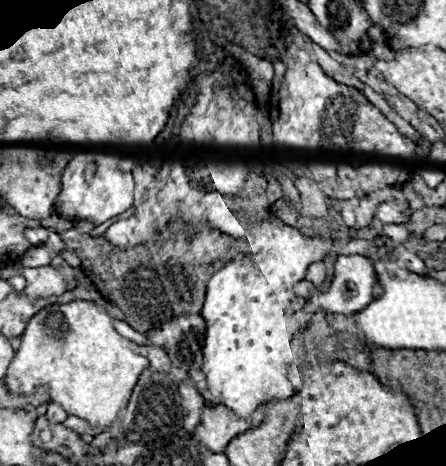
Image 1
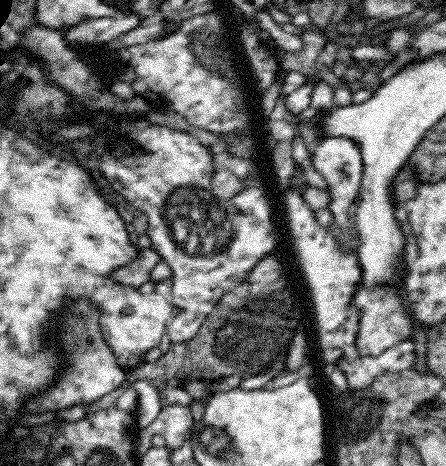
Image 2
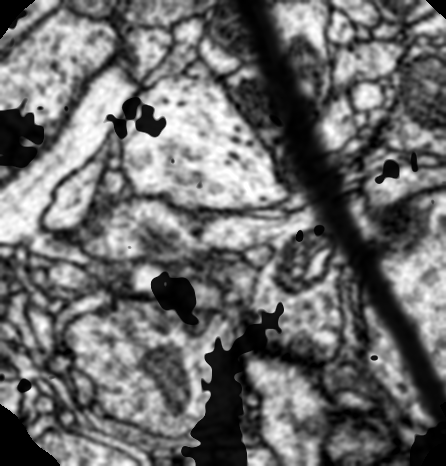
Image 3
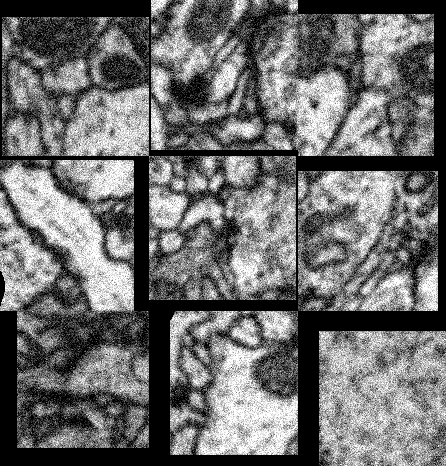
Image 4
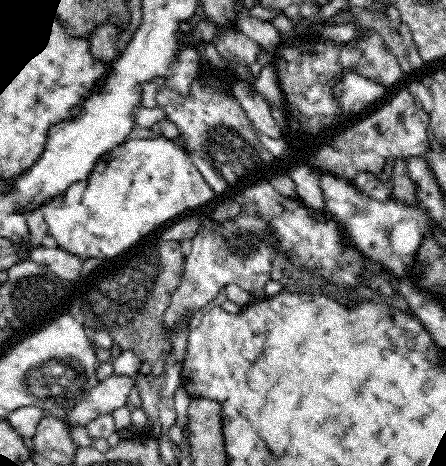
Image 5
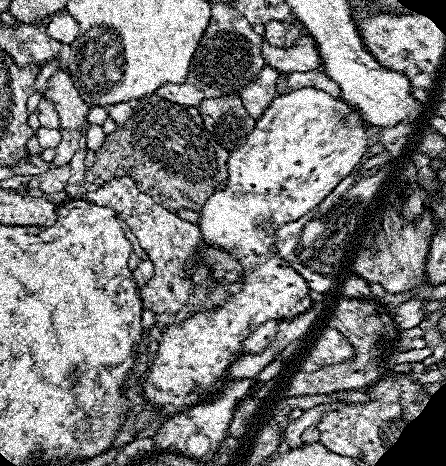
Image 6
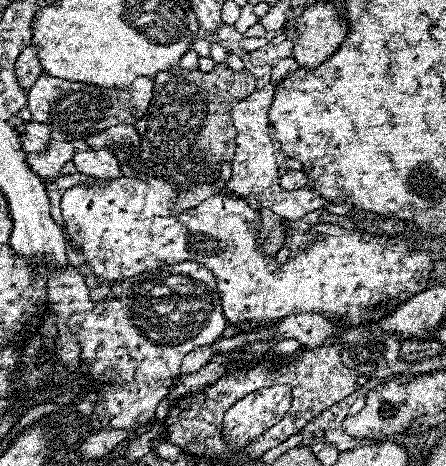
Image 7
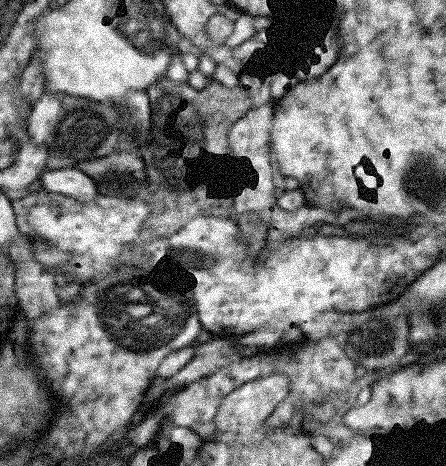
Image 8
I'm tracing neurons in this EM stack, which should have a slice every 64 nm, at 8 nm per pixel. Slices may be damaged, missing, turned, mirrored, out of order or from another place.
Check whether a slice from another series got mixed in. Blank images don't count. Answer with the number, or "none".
none

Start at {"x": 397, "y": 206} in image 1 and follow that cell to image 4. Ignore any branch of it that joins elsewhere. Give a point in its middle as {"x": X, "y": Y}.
{"x": 225, "y": 83}

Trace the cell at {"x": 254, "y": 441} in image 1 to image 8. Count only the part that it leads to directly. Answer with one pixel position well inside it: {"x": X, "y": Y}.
{"x": 27, "y": 163}

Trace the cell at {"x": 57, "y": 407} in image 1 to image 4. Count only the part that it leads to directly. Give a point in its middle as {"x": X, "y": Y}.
{"x": 194, "y": 368}

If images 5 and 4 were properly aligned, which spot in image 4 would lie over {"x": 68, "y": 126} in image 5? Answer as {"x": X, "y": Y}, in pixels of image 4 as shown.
{"x": 34, "y": 224}

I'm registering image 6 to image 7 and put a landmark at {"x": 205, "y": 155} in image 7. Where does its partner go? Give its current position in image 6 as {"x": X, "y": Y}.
{"x": 176, "y": 180}

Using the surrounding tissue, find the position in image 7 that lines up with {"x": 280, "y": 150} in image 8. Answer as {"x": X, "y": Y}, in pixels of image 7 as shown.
{"x": 283, "y": 131}

